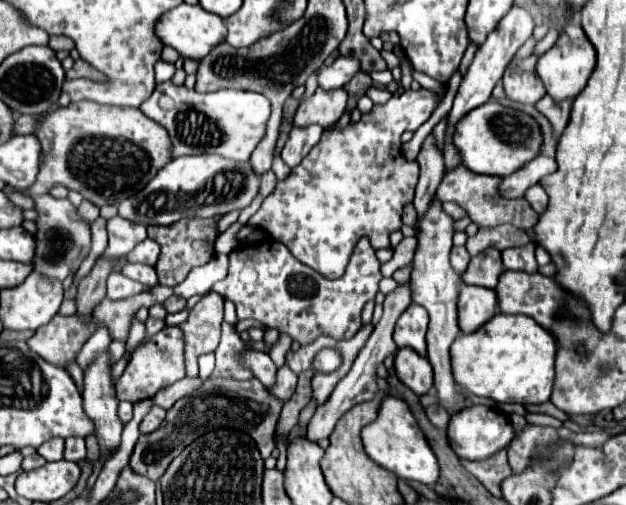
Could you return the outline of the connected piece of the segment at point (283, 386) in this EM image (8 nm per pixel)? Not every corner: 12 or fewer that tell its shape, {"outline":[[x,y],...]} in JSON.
{"outline":[[287,365],[277,371],[277,381],[267,387],[281,403],[293,397],[297,375]]}

